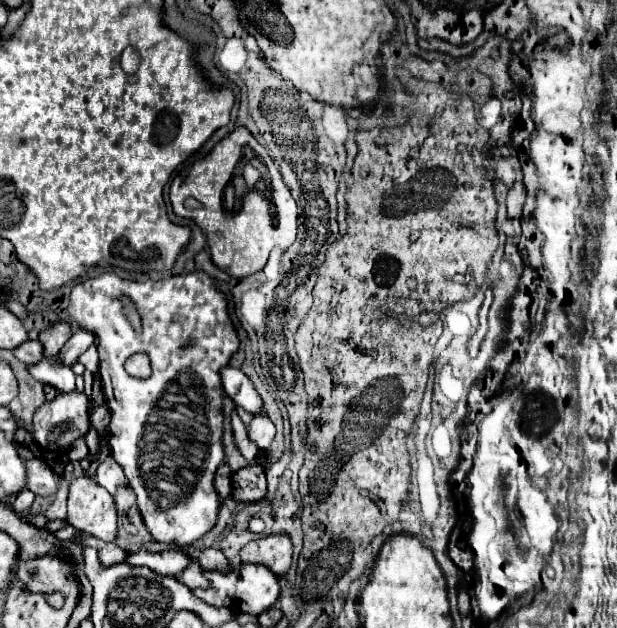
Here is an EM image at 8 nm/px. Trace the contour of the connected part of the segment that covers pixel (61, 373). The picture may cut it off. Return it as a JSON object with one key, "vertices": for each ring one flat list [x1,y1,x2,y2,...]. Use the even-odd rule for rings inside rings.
{"vertices":[[44,357,40,363,28,365,28,369,32,371,34,379,38,379,42,383,50,383,62,393,76,389,74,387,76,375,72,371,72,365,66,365,58,357]]}

